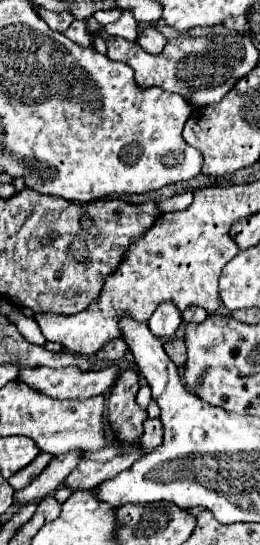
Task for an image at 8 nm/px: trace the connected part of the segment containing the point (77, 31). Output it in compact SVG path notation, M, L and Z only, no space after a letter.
M76 19L70 27L68 27L68 31L64 33L70 41L74 41L74 43L78 43L78 45L82 45L82 47L94 47L92 45L92 35L86 31L86 21L80 21L80 19Z

